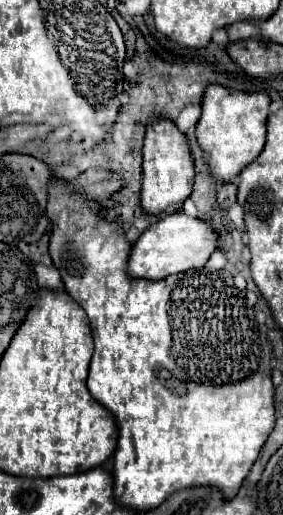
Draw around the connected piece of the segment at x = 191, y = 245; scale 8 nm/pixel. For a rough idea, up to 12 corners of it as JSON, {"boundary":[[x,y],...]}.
{"boundary":[[183,211],[135,241],[131,277],[157,281],[203,267],[219,247],[211,223]]}

